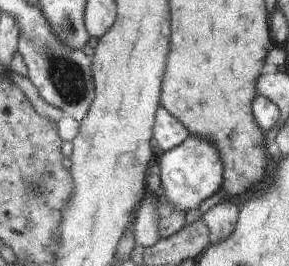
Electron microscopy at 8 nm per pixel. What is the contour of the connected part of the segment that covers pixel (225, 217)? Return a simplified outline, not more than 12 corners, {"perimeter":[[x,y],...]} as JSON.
{"perimeter":[[225,198],[202,215],[210,244],[233,233],[239,201]]}

